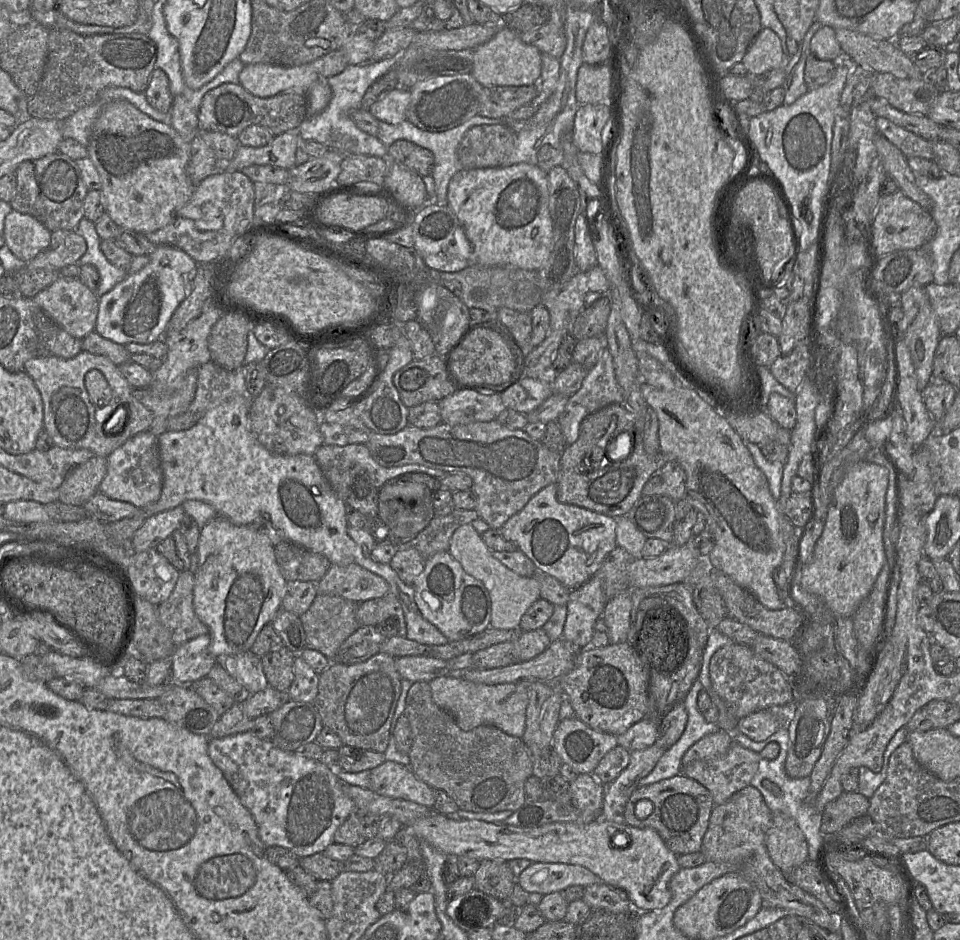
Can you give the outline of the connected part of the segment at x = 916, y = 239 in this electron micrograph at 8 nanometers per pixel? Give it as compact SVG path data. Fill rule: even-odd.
M897 190L893 194L880 197L870 229L872 236L869 243L880 260L881 256L888 253L918 249L927 244L935 236L937 225L928 210Z

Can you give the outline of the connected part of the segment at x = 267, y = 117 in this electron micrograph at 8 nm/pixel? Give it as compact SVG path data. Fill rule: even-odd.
M224 83L203 96L197 116L199 133L219 131L238 137L246 127L261 125L276 136L287 131L297 131L307 117L307 99L305 93L294 91L281 92L272 97L258 97L246 91L239 83Z

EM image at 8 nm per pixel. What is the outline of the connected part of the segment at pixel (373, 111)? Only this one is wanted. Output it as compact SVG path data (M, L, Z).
M394 89L373 103L368 111L377 120L396 125L406 120L410 99L409 89Z

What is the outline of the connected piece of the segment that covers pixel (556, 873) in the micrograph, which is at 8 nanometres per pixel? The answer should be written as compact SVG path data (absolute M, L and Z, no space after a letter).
M535 862L520 874L516 882L529 894L547 895L562 892L570 886L585 888L602 881L589 869L579 865Z

